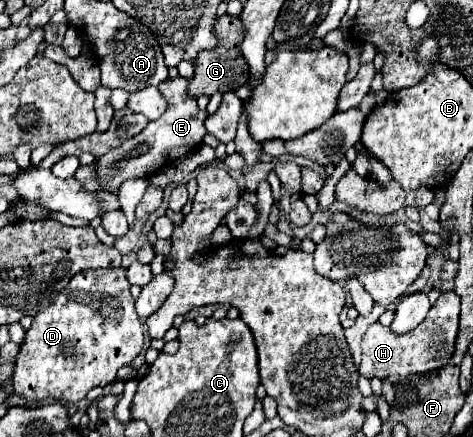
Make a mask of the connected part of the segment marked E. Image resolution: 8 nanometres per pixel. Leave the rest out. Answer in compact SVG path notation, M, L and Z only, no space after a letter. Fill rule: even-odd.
M179 75L175 79L165 79L159 85L159 91L167 101L167 109L161 115L161 119L151 121L141 131L141 137L135 137L135 141L139 141L137 143L139 147L137 149L127 147L125 151L123 151L123 147L117 147L117 149L111 149L105 155L97 157L95 167L97 167L97 179L101 183L101 189L107 189L109 193L117 193L117 189L123 181L135 179L135 177L147 177L149 173L155 173L155 171L171 165L175 159L183 157L185 153L189 153L191 149L201 145L201 141L205 137L203 121L207 117L207 111L199 109L197 101L187 95L187 81Z

